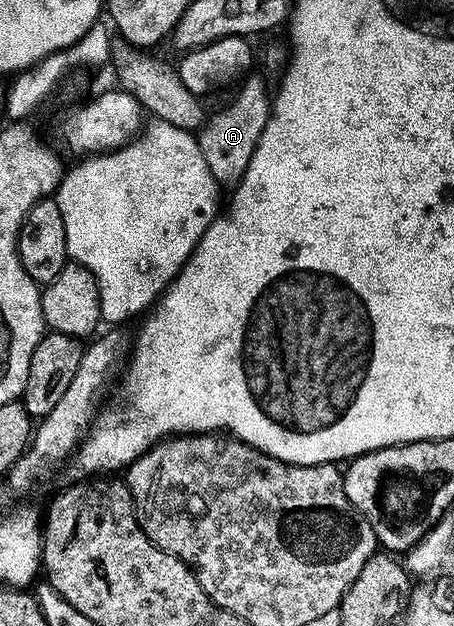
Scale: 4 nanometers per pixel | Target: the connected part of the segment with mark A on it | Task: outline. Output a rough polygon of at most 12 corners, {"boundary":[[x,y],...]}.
{"boundary":[[249,75],[240,96],[197,140],[221,187],[245,176],[269,124],[265,80]]}

